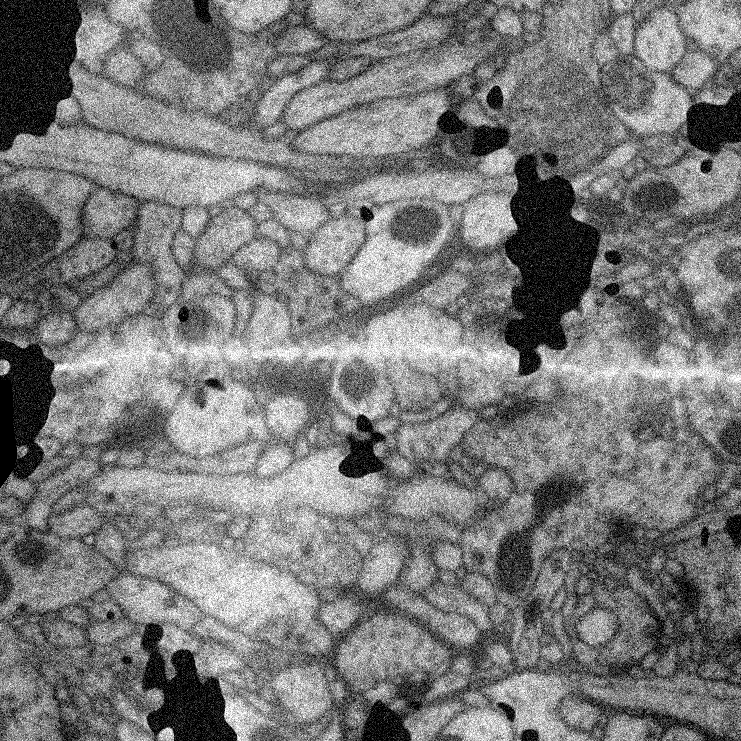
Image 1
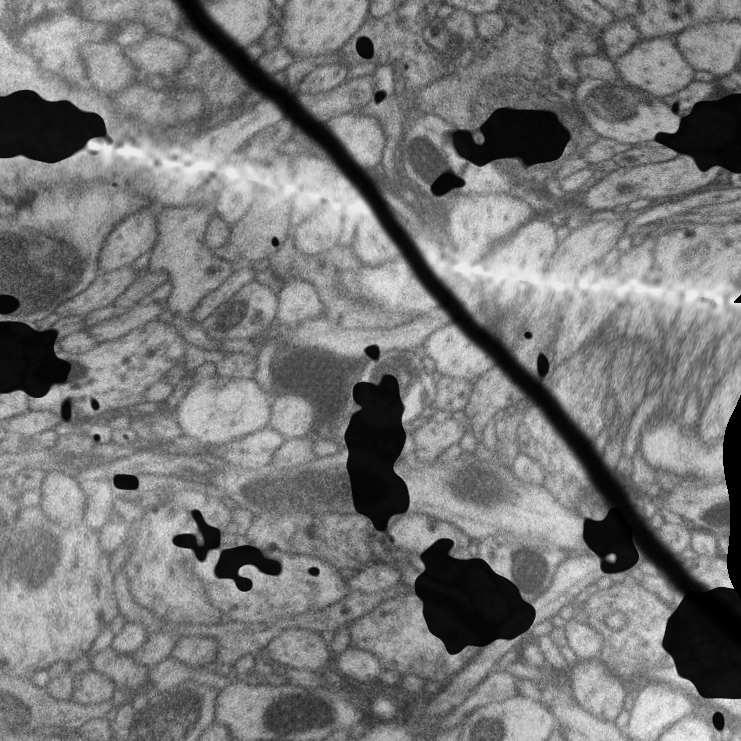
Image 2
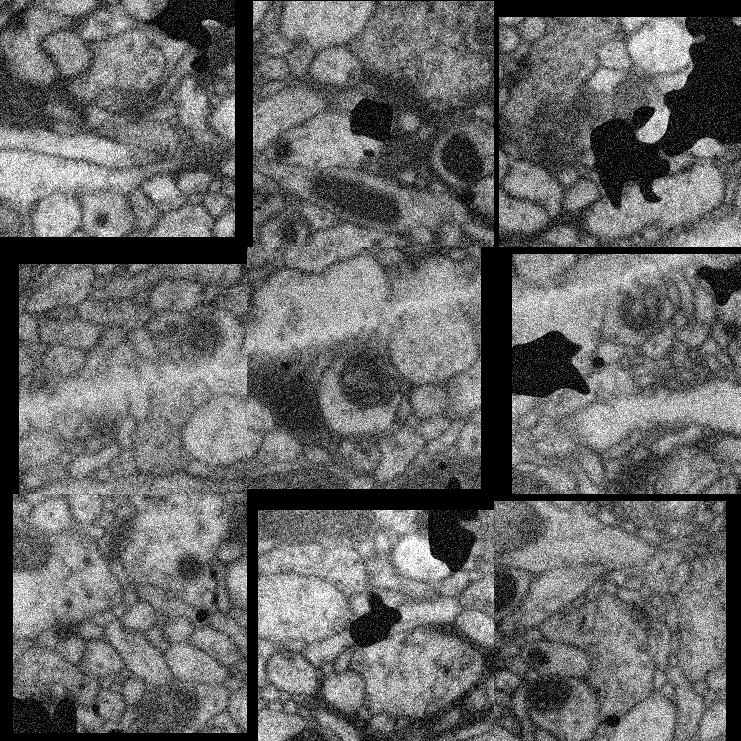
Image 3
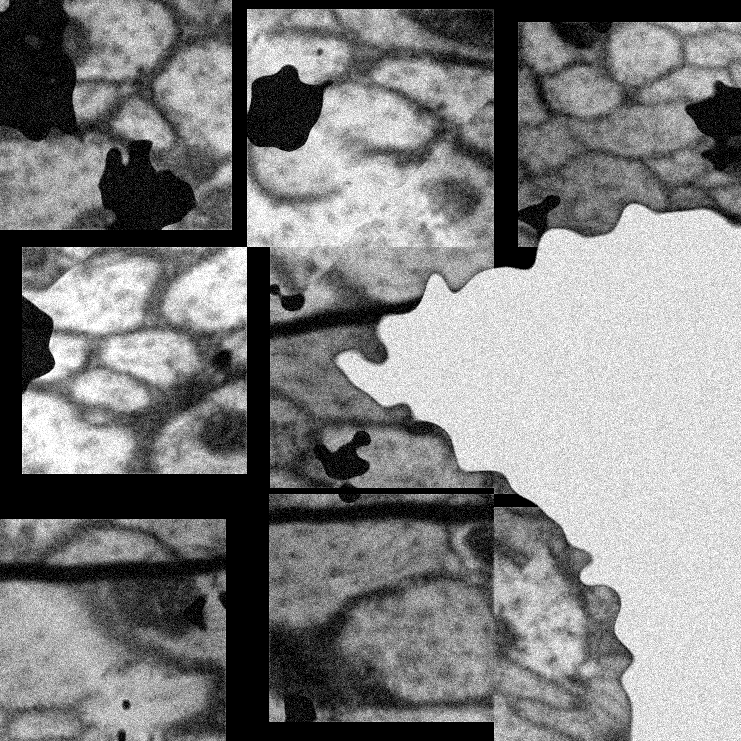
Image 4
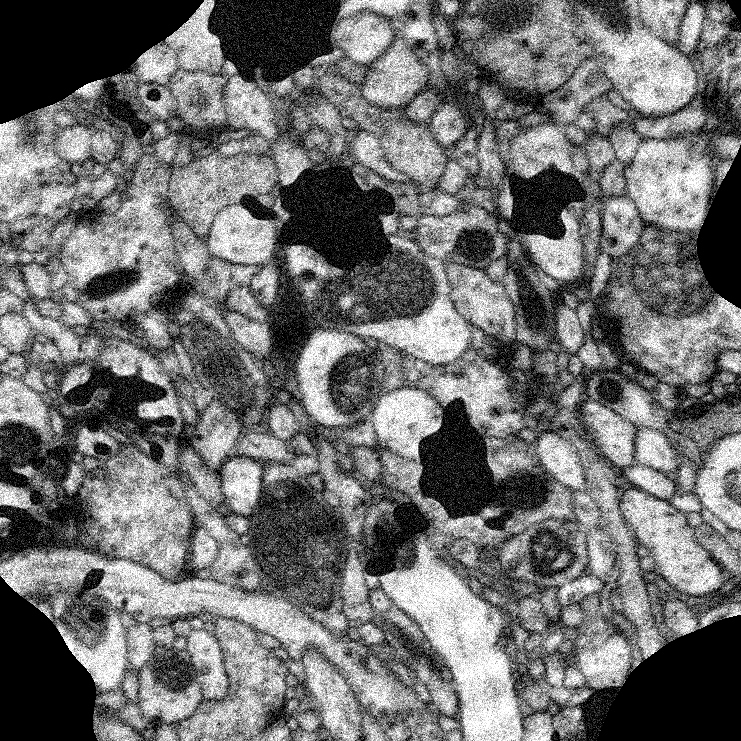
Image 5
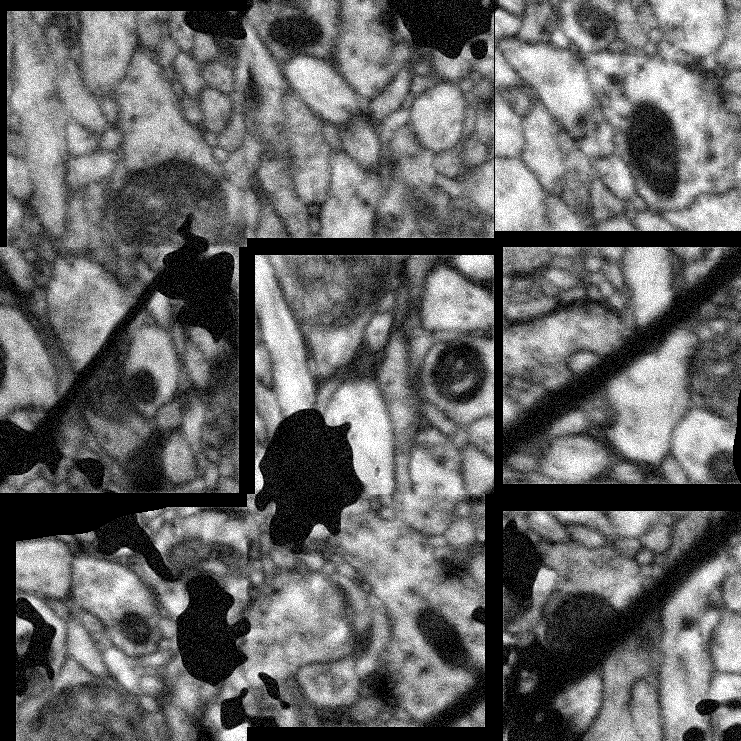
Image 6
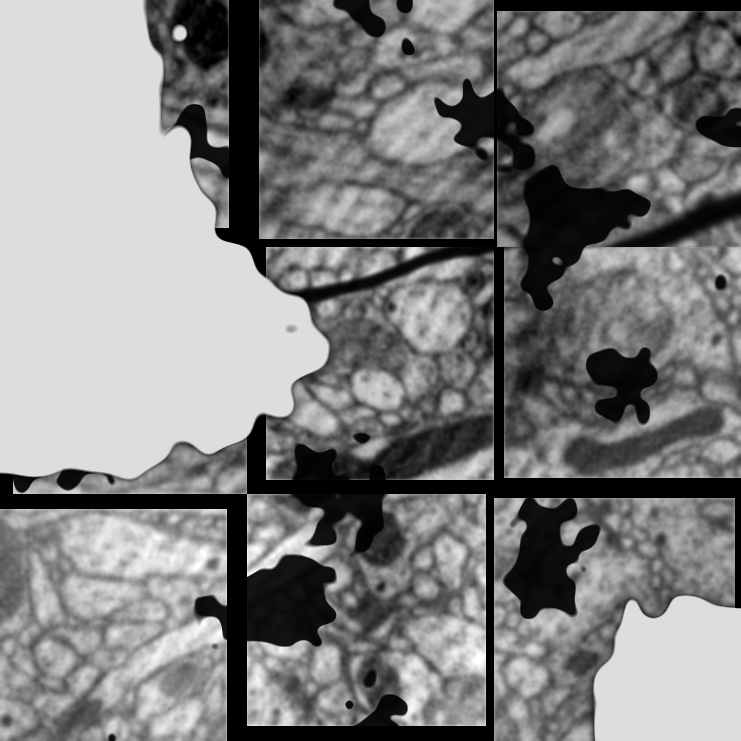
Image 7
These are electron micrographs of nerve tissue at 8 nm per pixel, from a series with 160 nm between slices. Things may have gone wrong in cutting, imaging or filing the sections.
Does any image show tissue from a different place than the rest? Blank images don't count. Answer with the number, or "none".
4

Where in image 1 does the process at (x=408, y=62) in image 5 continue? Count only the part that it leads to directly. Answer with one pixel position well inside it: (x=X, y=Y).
(x=156, y=226)

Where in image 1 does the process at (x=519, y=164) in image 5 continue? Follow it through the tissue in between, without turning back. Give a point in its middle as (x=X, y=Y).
(x=423, y=72)

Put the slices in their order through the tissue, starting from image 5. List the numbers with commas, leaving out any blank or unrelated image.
5, 3, 2, 1, 6, 7

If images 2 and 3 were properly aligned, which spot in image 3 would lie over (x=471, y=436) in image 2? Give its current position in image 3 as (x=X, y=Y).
(x=447, y=441)

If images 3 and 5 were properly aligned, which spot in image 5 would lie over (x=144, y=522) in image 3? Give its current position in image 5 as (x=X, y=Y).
(x=114, y=237)

